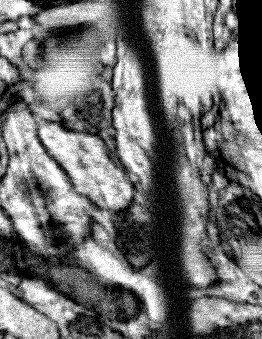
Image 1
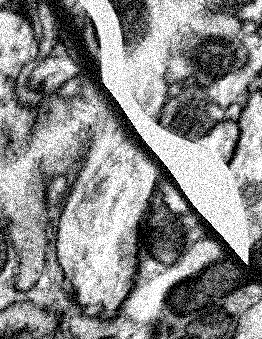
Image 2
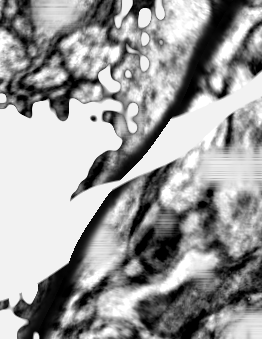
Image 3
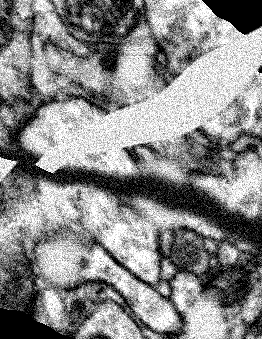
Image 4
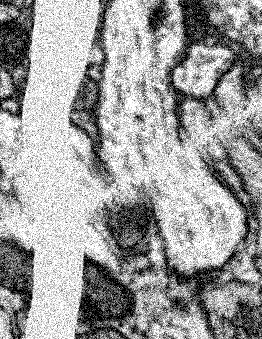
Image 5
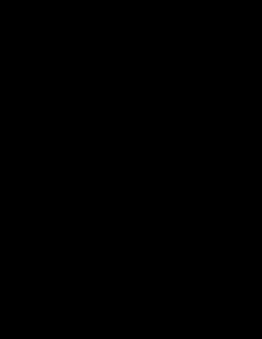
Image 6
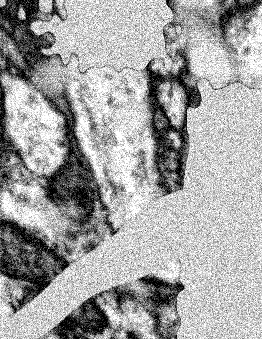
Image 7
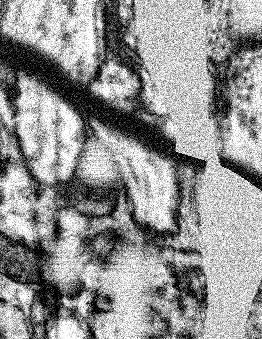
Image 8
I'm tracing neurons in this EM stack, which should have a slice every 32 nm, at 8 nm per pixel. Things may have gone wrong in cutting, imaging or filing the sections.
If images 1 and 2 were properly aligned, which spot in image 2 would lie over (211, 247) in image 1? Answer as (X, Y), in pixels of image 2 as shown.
(12, 256)

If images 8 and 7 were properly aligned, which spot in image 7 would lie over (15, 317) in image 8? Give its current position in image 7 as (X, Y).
(3, 313)

